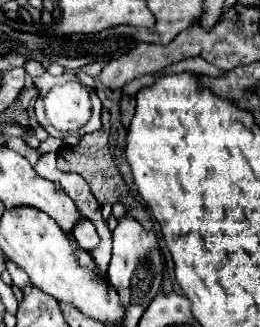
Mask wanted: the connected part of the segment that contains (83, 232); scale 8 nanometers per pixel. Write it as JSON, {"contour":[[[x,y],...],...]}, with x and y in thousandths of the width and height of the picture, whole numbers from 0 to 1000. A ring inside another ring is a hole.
{"contour":[[[323,670],[315,682],[300,682],[300,688],[292,688],[292,706],[285,706],[277,719],[285,719],[292,743],[300,743],[315,761],[331,761],[331,768],[362,761],[362,755],[385,743],[385,725],[377,725],[377,713],[369,713],[369,700],[362,700],[362,688],[354,688],[346,670]]]}

